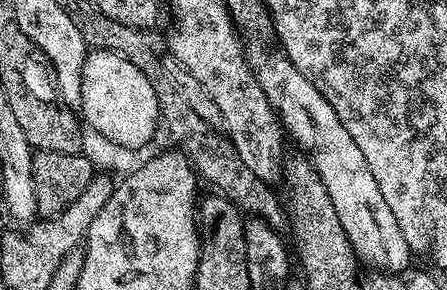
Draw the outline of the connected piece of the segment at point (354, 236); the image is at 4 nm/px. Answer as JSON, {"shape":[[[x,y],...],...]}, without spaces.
{"shape":[[[250,47],[247,57],[288,139],[302,148],[298,149],[313,163],[323,186],[327,186],[331,206],[335,206],[339,226],[343,226],[343,234],[347,234],[354,256],[358,261],[365,263],[366,260],[370,269],[404,273],[411,259],[407,238],[403,238],[403,230],[399,230],[399,222],[395,222],[395,214],[391,214],[379,190],[379,182],[375,182],[375,174],[371,174],[359,146],[355,146],[351,134],[347,134],[347,128],[339,122],[331,102],[327,102],[327,98],[323,98],[323,94],[319,94],[319,90],[315,90],[315,86],[311,86],[311,82],[307,82],[307,78],[303,78],[303,74],[299,74],[280,51]]]}

